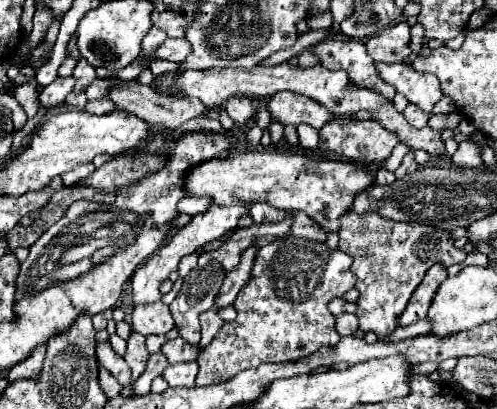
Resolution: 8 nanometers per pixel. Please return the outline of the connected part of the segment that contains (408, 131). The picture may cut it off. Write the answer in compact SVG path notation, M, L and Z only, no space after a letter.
M284 61L284 63L274 65L274 67L258 65L254 69L206 69L206 71L188 71L188 73L182 73L182 75L166 73L160 79L160 83L162 83L162 87L176 83L184 91L186 97L200 99L208 109L220 107L226 99L236 97L236 95L262 99L262 97L272 97L280 91L294 91L294 93L300 93L304 97L310 97L310 99L318 101L320 105L324 105L328 111L334 111L334 115L350 115L350 113L366 109L366 111L370 111L372 121L384 123L384 127L388 127L388 131L392 131L400 139L400 143L408 145L410 149L422 149L422 151L426 151L428 155L434 155L434 157L446 155L440 131L434 131L428 125L422 127L422 129L410 127L408 121L404 119L404 115L398 113L394 109L394 105L390 101L386 101L382 95L352 85L346 71L328 71L322 65L302 69L302 67L290 67L288 61Z

